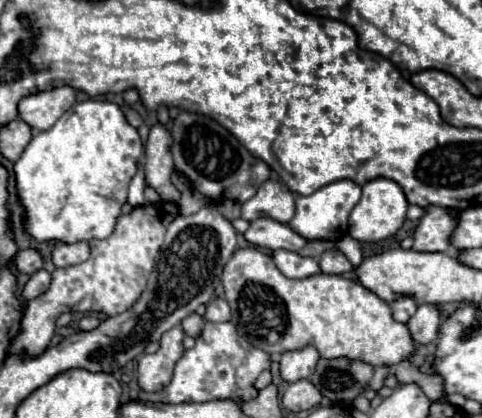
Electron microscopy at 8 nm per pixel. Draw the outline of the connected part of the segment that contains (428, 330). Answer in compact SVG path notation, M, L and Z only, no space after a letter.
M419 305L417 313L409 319L407 323L411 337L415 343L419 345L427 345L433 343L439 335L439 311L435 305Z

